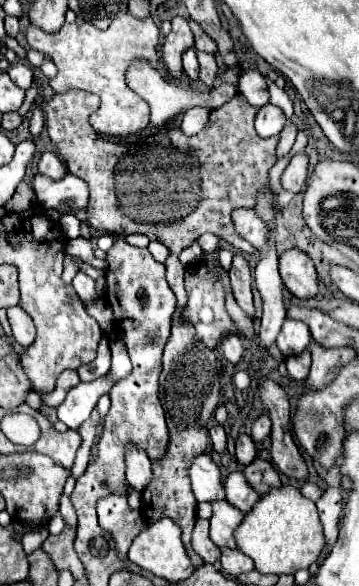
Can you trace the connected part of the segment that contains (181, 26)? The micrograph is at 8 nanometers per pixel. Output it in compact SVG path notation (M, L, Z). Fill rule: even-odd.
M172 18L172 30L170 34L164 38L164 46L162 46L162 66L170 72L170 76L178 78L182 74L182 54L194 48L194 34L186 22L186 18Z

